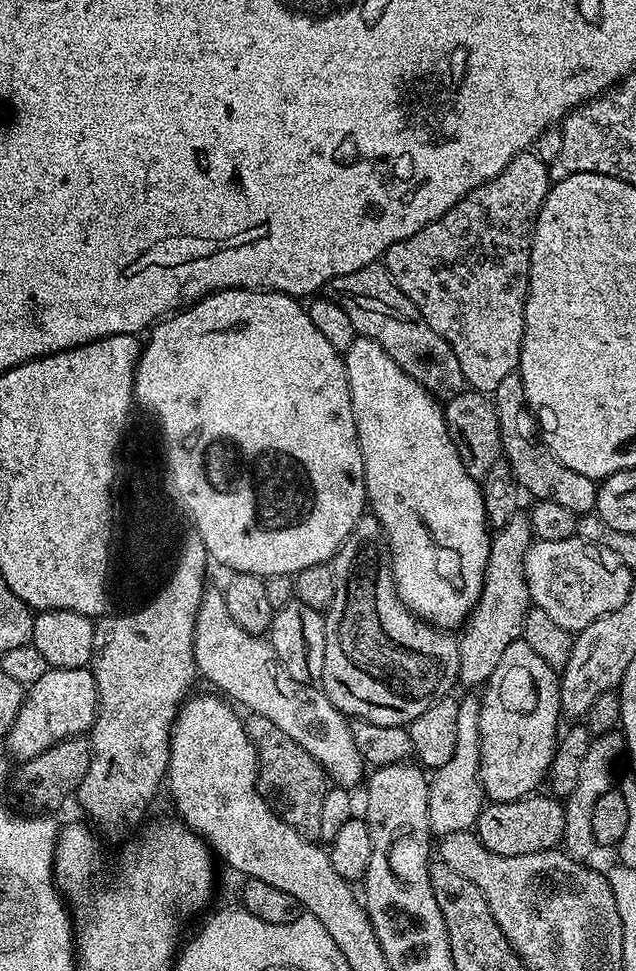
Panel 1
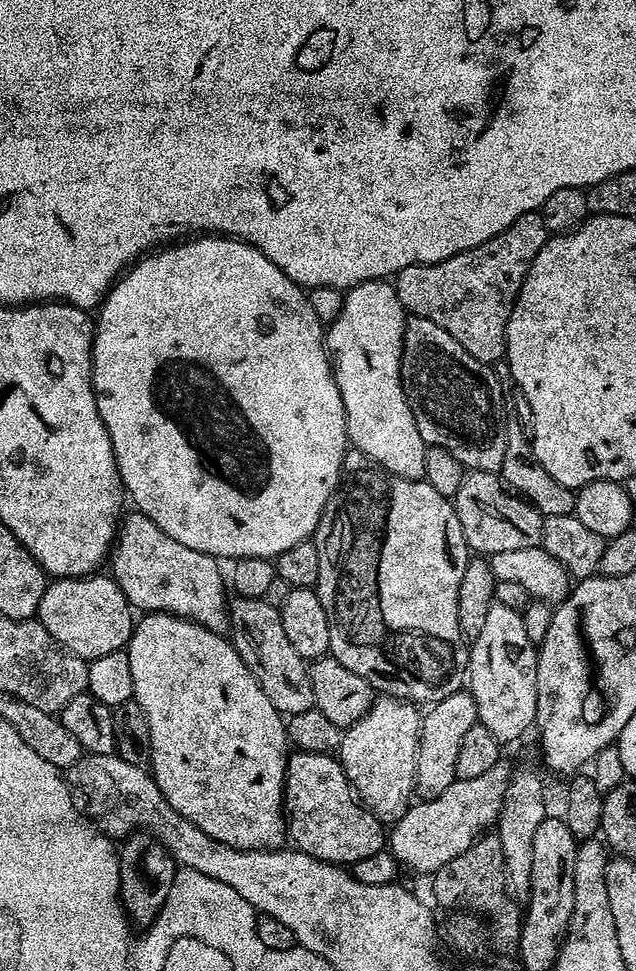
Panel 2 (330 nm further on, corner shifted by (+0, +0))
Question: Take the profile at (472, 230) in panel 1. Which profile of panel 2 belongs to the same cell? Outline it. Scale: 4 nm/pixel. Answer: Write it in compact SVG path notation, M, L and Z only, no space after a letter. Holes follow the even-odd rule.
M539 211L522 214L506 231L482 242L482 246L474 246L462 254L454 254L442 262L433 264L415 264L406 266L406 270L396 273L394 287L402 302L405 313L430 318L430 322L438 322L450 338L454 338L478 362L489 366L503 361L506 356L506 326L510 322L510 314L516 305L518 294L522 290L522 282L542 246L550 239L550 233L540 217Z

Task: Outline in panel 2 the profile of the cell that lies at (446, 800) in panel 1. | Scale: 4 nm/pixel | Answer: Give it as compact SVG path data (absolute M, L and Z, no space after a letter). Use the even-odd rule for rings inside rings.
M492 603L486 613L482 634L471 641L468 653L466 688L476 703L476 719L501 745L508 746L527 728L536 723L538 702L538 666L536 665L537 645L526 638L523 615L510 606Z

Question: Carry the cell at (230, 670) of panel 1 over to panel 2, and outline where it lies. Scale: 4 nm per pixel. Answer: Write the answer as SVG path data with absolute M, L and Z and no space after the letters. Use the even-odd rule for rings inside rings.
M132 510L127 516L128 513L119 525L116 543L110 553L110 565L112 564L110 575L122 590L122 594L126 594L128 603L133 609L144 614L171 612L172 615L180 616L183 620L193 620L211 632L227 633L230 596L226 591L225 573L223 576L219 566L216 565L219 564L217 557L207 556L198 550L190 550L190 546L182 546L182 542L170 538L170 534L166 534L149 516L139 511Z

